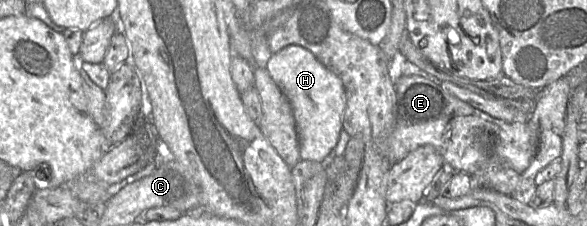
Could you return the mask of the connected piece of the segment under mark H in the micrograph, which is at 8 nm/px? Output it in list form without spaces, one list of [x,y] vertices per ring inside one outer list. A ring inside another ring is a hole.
[[[296,44],[273,53],[267,70],[291,105],[301,159],[327,161],[338,142],[343,125],[346,94],[342,80],[325,67],[312,52]]]

